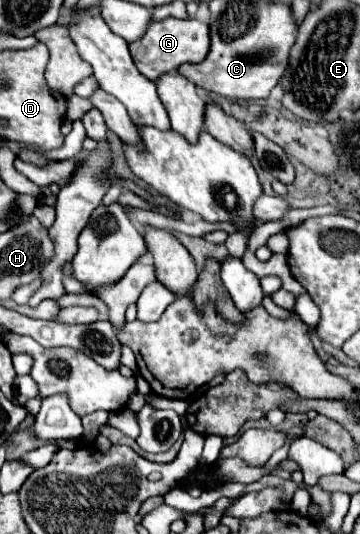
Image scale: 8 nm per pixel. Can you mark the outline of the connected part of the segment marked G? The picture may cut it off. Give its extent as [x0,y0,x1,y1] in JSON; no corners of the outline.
[129,17,211,81]

